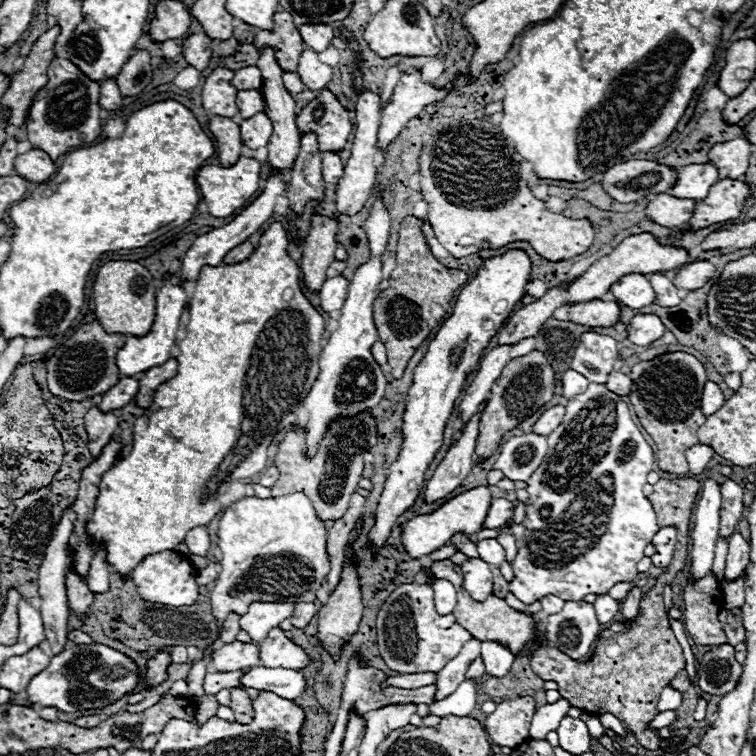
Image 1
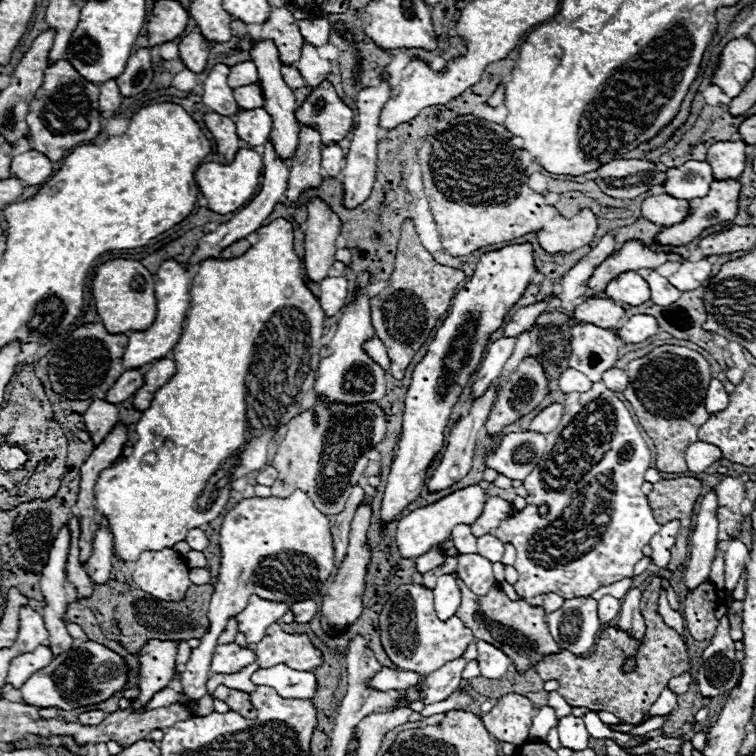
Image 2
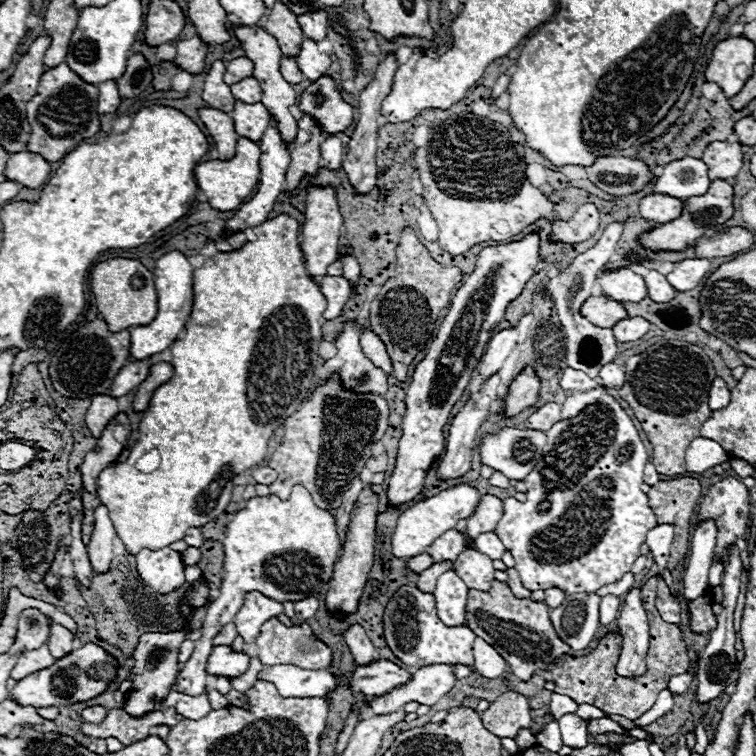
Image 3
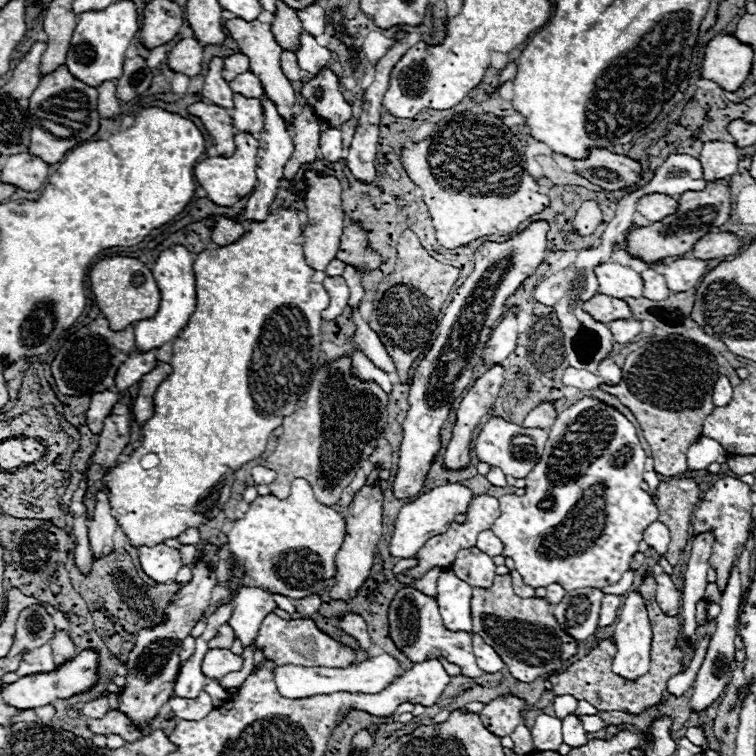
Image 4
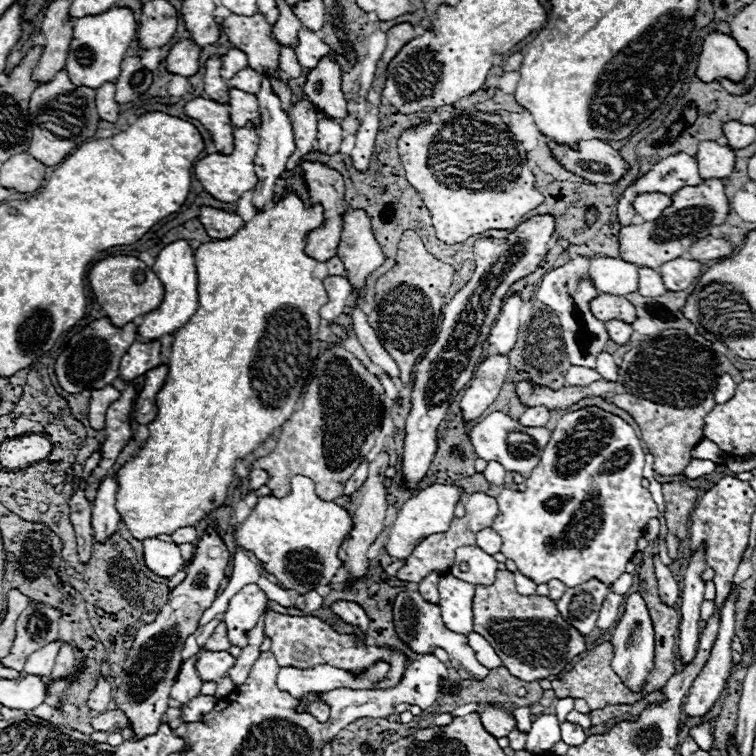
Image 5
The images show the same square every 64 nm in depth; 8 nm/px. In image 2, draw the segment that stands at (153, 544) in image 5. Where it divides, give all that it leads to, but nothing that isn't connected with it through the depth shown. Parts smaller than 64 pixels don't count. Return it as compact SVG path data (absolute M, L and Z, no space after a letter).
M164 548L158 552L142 552L132 566L132 578L154 598L180 600L192 584L188 570L182 554Z

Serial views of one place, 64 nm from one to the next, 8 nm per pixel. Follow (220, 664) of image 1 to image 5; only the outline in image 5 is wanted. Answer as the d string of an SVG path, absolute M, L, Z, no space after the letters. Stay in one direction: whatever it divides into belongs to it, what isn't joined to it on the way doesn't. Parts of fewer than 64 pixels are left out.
M200 652L196 662L196 672L204 682L218 682L232 666L236 658L228 652Z

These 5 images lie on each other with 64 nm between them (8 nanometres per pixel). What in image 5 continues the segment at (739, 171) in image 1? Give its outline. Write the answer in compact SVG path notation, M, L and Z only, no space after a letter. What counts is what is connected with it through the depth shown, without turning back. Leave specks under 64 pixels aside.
M700 142L698 152L694 156L698 164L698 172L702 180L706 178L728 178L734 170L736 158L730 146L722 146L718 142Z

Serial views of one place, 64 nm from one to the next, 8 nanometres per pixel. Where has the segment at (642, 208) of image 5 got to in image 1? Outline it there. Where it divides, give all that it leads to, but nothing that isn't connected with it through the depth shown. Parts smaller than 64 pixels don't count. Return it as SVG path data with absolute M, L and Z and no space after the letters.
M656 194L646 204L648 220L666 228L678 228L682 224L688 224L688 220L692 218L692 210L694 210L694 200L676 198L670 194Z

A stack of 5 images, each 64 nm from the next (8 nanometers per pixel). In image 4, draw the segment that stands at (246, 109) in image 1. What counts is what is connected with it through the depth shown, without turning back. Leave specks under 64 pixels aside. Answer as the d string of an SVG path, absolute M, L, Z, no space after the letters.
M244 72L240 76L236 76L232 82L230 82L230 88L232 92L242 92L242 96L254 96L254 98L260 98L264 88L262 88L262 82L258 80L258 76L254 72Z

